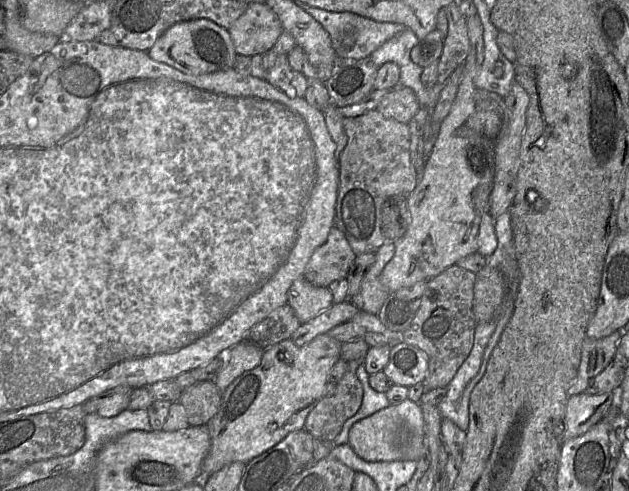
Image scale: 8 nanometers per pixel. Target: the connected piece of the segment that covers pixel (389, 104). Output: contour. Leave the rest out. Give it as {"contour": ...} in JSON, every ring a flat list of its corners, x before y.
{"contour":[[397,85,382,98,376,110,387,118,408,125,420,108,414,91,409,87]]}

